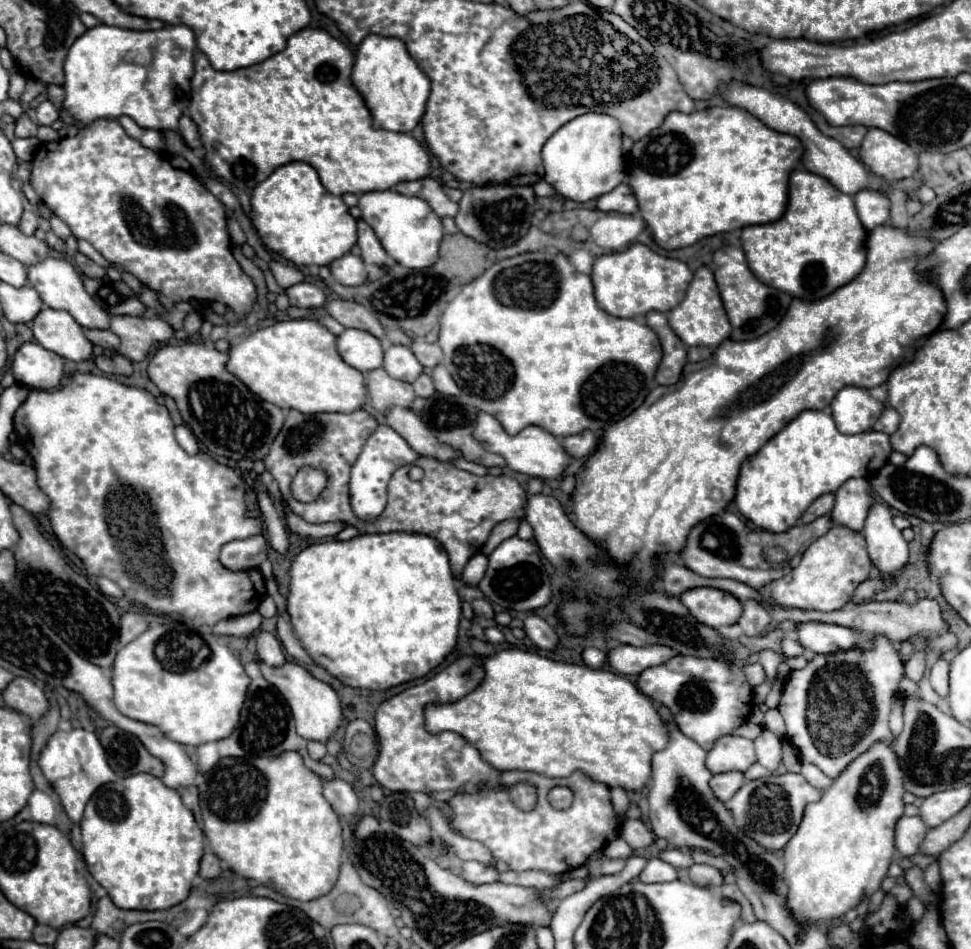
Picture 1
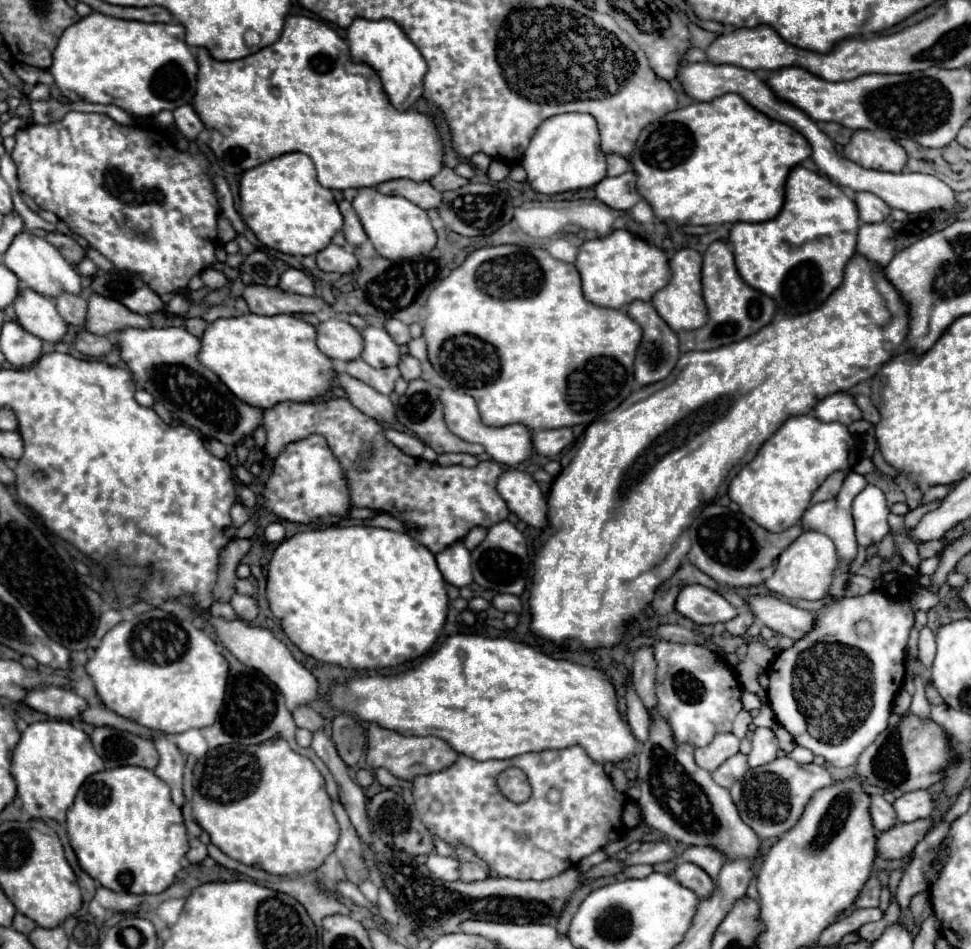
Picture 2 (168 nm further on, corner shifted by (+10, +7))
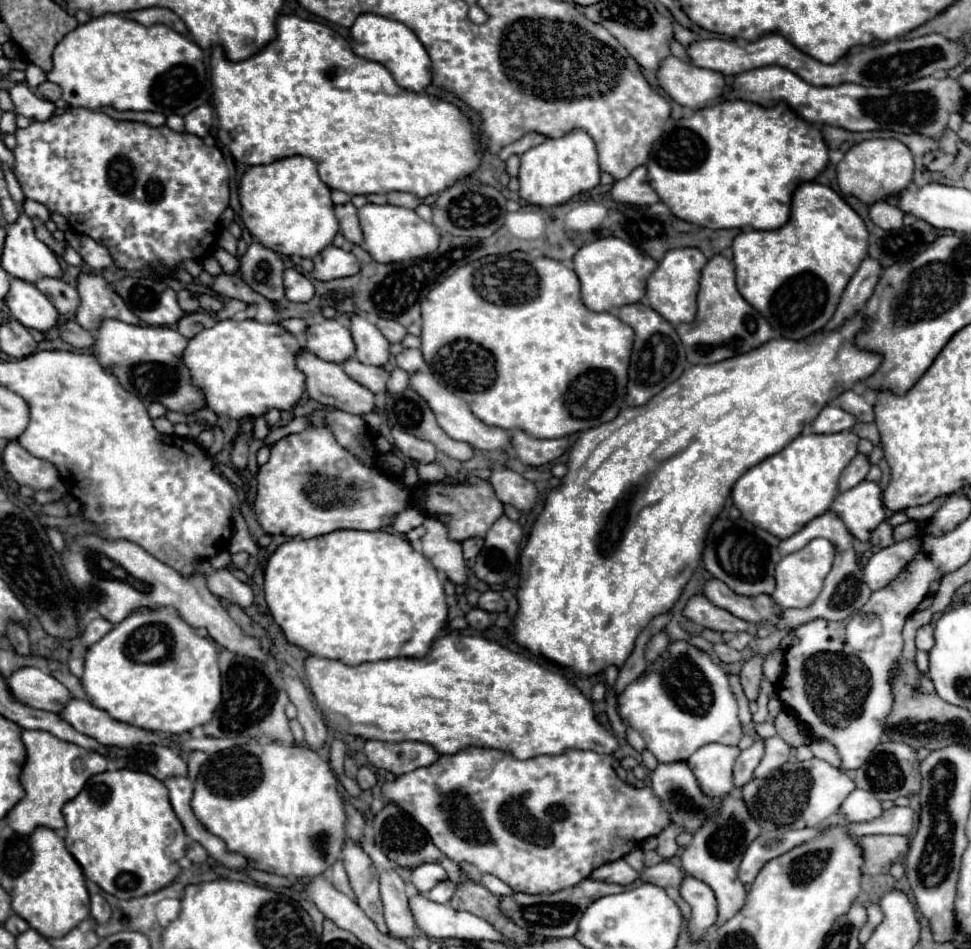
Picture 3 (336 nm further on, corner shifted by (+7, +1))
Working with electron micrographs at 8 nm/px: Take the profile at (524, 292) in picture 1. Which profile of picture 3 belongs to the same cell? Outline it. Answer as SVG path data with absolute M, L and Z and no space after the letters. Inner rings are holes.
M509 252L465 264L427 294L421 316L425 362L435 368L441 384L467 400L471 412L489 426L521 428L533 438L561 438L609 422L625 402L633 330L615 314L589 312L579 296L577 274L557 260Z

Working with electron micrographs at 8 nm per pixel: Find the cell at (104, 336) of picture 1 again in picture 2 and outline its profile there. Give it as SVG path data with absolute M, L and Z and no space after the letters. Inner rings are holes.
M60 294L56 298L56 308L60 316L76 328L84 328L84 320L88 314L88 302L82 296L72 296L72 294Z

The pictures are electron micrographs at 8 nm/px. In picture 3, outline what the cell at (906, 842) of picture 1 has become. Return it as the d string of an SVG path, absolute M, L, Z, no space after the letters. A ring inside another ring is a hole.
M853 790L841 804L839 816L849 822L867 822L881 814L881 804L873 794L867 790Z

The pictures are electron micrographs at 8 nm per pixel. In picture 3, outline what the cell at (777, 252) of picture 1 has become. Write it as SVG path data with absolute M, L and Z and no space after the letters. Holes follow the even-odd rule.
M805 182L793 194L791 218L783 228L769 232L745 230L735 236L731 248L739 294L767 318L775 336L803 340L819 332L833 318L847 282L859 268L859 262L867 256L867 228L857 212L829 186Z

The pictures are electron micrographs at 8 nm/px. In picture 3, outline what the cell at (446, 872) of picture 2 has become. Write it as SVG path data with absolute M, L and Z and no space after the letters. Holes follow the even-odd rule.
M423 864L423 866L417 866L411 870L411 876L409 876L411 884L415 886L417 892L429 892L435 884L447 880L447 872L439 866L439 864Z

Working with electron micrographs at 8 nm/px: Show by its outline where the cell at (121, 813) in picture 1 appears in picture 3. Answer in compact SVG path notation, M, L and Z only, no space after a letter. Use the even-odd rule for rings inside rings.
M119 769L95 774L87 780L87 786L63 806L67 822L65 846L81 864L85 876L99 884L107 894L121 900L153 894L175 880L179 874L179 860L185 856L187 836L185 830L171 810L169 792L163 782L151 778L151 774L139 770Z

